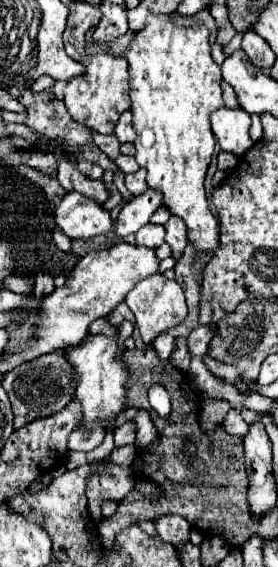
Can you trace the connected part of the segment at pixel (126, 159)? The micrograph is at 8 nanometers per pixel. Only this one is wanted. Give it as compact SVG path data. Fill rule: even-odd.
M120 155L114 163L116 163L124 173L132 173L132 171L138 171L138 169L140 169L138 161L136 161L134 157L130 157L130 155Z

